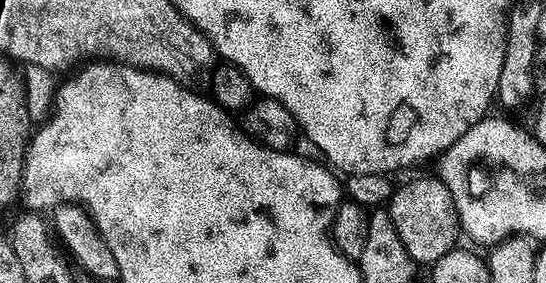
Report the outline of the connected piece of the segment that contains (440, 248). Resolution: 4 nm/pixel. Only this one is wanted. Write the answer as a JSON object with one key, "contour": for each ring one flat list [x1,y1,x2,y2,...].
{"contour":[[434,175,423,176,420,180,411,180,408,184,403,184,394,189,389,201,389,211,391,213,391,225,397,230,401,242,412,258,415,259,416,265,430,266,435,263,441,254,449,254,449,250,456,247,461,240,461,229,459,227,459,215,457,206,453,202,453,194]]}

